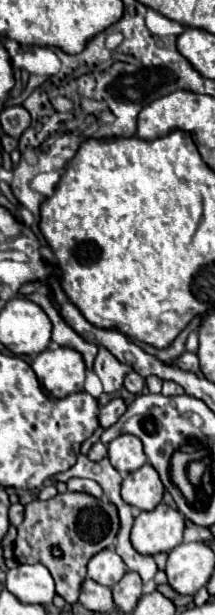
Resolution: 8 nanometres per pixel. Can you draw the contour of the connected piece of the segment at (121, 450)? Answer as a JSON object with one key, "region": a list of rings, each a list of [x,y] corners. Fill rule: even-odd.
{"region":[[[124,433],[108,445],[108,459],[120,473],[130,473],[146,463],[146,453],[138,437]]]}

